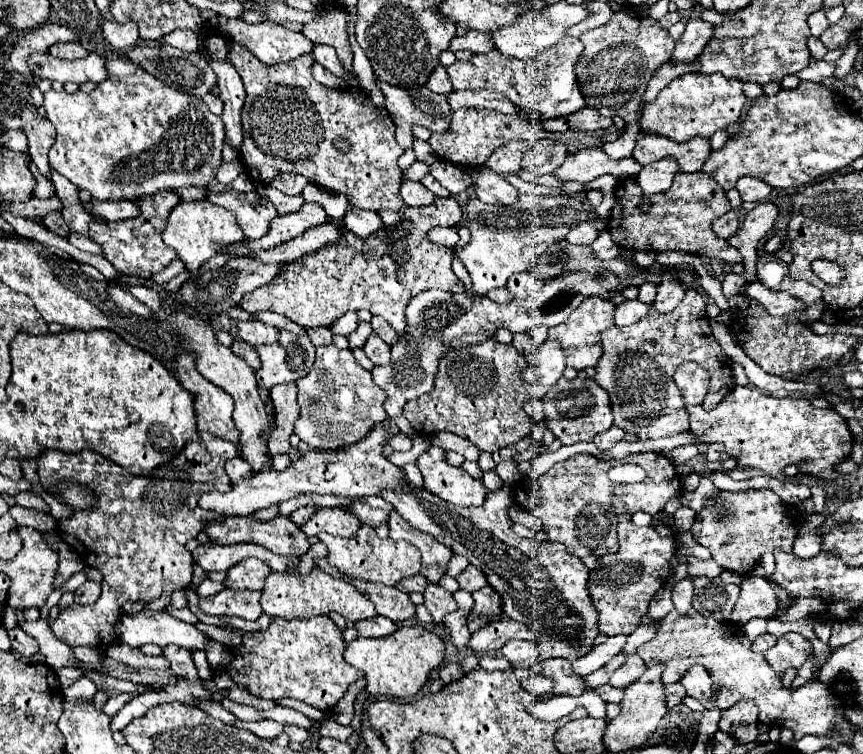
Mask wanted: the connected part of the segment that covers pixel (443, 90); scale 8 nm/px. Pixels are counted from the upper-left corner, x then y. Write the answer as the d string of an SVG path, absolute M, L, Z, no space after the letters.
M437 65L437 69L431 73L427 85L425 85L429 91L433 93L441 93L441 95L449 95L453 91L453 85L451 85L451 79L445 71L443 65Z

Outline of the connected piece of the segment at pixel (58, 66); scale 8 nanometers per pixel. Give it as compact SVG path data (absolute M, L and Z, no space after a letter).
M37 53L27 59L27 67L39 79L67 83L73 81L77 85L93 81L101 83L105 79L105 59L97 53L89 53L85 59L63 61L53 59L49 53Z

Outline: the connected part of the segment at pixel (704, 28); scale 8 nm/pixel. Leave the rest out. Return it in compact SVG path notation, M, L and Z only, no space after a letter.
M689 19L683 37L677 41L673 51L673 63L687 63L699 57L705 43L713 37L713 23L703 19Z

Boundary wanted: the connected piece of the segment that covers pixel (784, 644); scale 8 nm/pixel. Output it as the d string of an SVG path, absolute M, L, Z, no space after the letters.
M787 633L779 637L775 647L765 653L765 659L773 667L777 677L783 677L785 667L799 669L811 655L813 655L813 645L803 635Z

